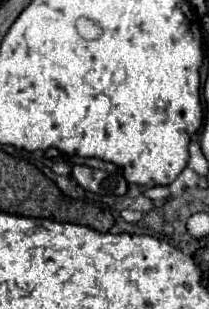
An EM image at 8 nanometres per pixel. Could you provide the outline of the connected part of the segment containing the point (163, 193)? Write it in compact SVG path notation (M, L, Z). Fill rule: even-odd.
M144 187L142 189L142 195L152 199L152 201L162 201L166 197L170 197L170 190L168 187Z

